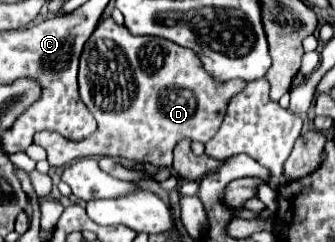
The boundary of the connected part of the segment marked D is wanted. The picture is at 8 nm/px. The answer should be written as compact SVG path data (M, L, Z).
M105 19L97 25L79 59L79 95L87 109L95 115L99 127L93 135L83 141L67 141L57 133L41 131L35 135L33 143L41 145L47 151L47 161L53 167L69 165L75 159L83 157L115 157L133 161L139 165L153 165L153 167L169 167L173 161L173 147L179 139L189 137L193 141L207 143L221 127L221 119L227 111L229 101L245 89L243 79L217 83L211 75L197 63L193 51L185 47L177 47L161 37L137 37L131 35L123 25L117 25L113 19Z

